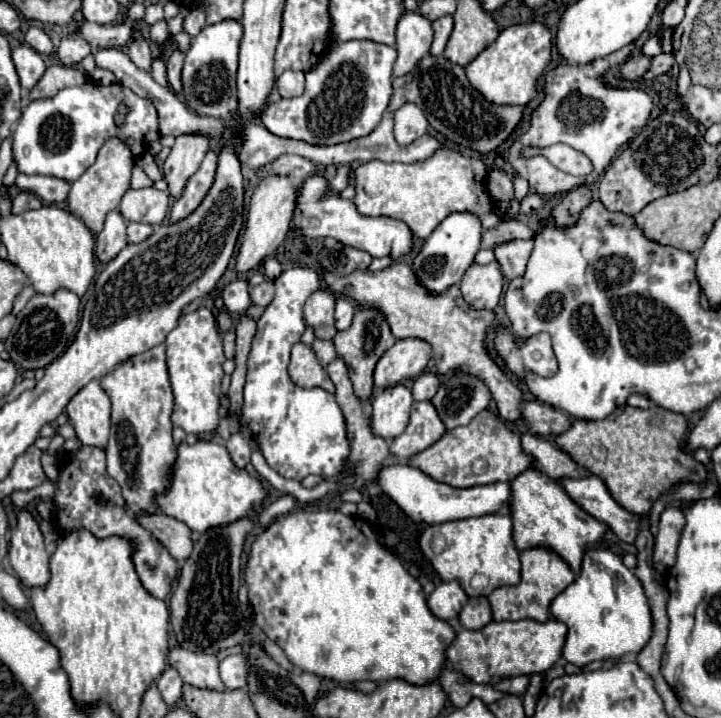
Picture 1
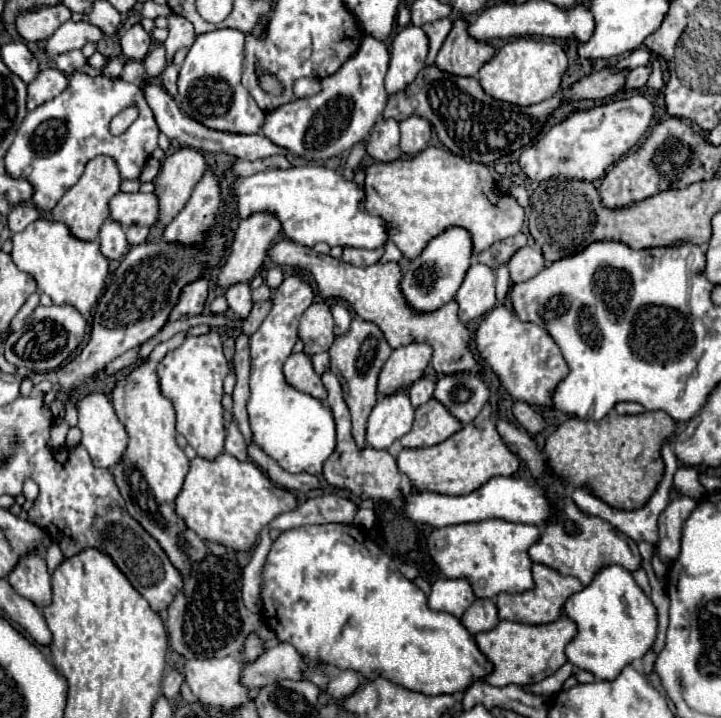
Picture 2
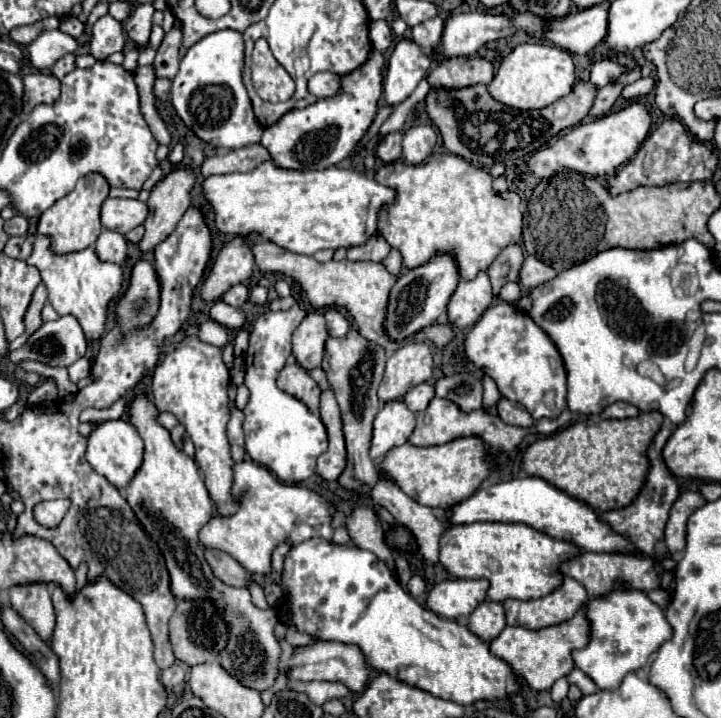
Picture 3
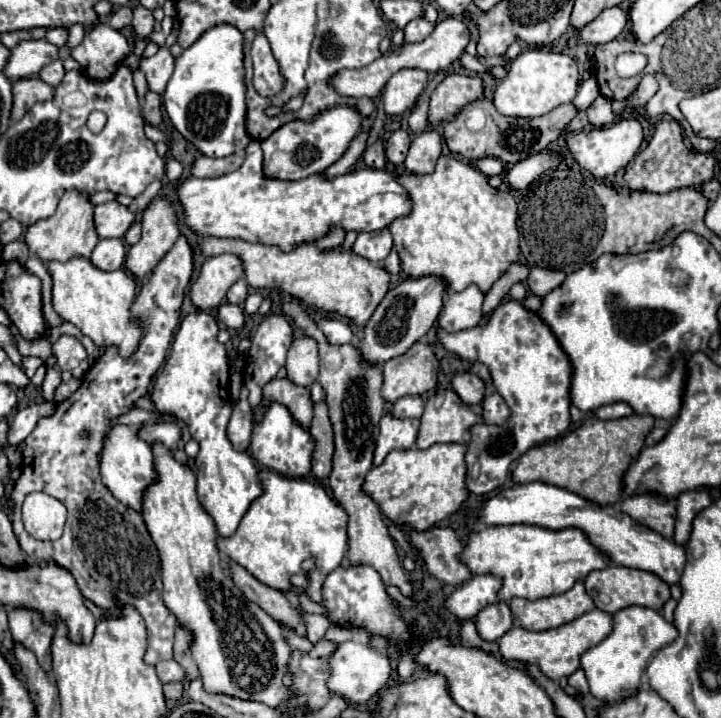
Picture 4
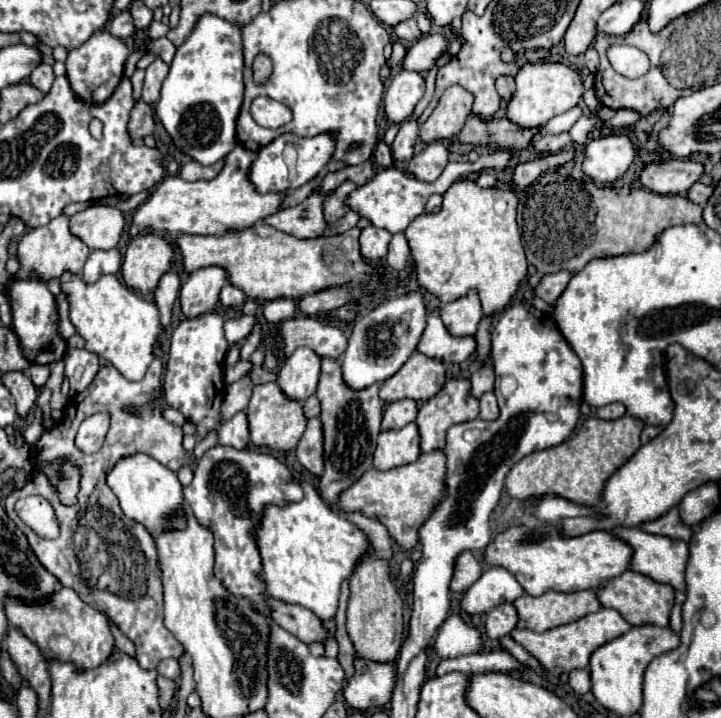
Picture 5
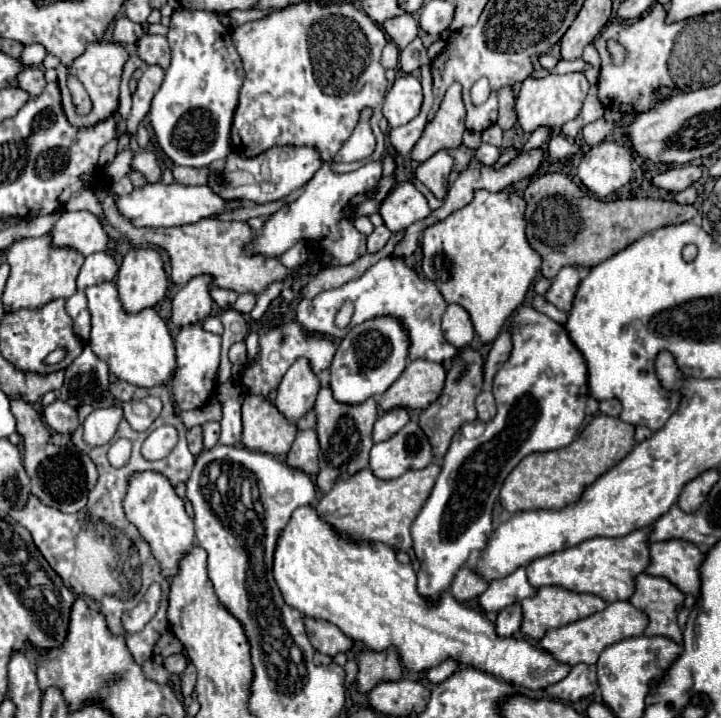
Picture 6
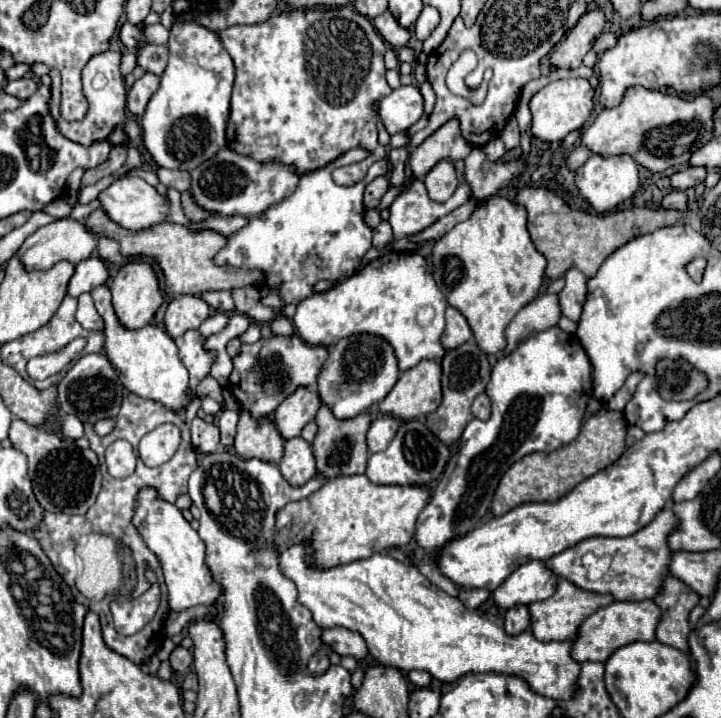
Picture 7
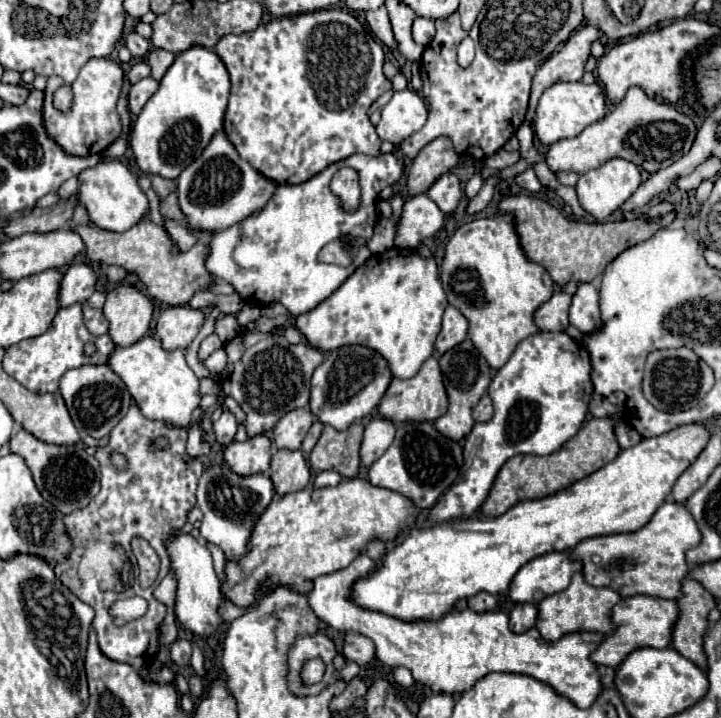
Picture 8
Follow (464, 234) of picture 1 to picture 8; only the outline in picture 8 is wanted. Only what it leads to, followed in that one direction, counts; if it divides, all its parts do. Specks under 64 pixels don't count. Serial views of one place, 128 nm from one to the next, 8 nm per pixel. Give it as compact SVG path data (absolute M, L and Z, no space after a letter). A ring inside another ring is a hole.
M344 346L340 350L328 352L324 362L316 368L310 388L310 412L334 430L346 430L356 420L368 416L384 396L392 374L388 372L388 362L370 348L364 346Z

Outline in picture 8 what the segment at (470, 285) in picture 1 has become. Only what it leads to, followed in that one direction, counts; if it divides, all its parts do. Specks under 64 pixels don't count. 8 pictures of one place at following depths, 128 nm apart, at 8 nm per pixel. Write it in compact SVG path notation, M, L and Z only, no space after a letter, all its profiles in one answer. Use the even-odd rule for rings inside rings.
M448 306L442 318L442 330L436 338L436 350L444 354L446 350L460 344L466 338L466 334L468 334L468 320L460 314L460 310Z

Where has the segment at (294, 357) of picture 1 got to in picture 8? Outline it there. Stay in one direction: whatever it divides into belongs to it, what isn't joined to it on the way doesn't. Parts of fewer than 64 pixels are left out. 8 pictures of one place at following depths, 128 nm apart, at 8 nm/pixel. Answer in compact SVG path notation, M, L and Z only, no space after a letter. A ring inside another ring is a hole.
M254 436L246 442L230 442L224 450L224 464L238 476L266 474L272 458L272 442L266 436Z

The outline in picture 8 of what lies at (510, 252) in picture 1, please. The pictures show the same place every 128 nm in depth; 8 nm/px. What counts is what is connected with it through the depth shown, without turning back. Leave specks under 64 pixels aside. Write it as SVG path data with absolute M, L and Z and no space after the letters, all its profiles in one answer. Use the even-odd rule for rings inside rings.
M578 284L578 292L574 294L570 306L570 324L582 334L592 334L602 326L598 292L592 284Z

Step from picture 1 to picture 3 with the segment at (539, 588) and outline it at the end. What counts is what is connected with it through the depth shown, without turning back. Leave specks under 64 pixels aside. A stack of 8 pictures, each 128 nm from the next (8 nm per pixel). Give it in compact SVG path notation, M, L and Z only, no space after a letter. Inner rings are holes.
M566 576L564 584L538 600L506 600L506 622L508 626L526 626L540 630L570 620L578 610L586 608L588 594L580 582Z

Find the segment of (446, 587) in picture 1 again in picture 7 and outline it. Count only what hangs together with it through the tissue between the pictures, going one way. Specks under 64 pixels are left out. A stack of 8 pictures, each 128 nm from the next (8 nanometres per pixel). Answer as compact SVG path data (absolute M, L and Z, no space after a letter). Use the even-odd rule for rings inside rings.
M530 560L516 568L494 592L494 600L502 608L516 604L532 604L554 594L558 576L542 560Z

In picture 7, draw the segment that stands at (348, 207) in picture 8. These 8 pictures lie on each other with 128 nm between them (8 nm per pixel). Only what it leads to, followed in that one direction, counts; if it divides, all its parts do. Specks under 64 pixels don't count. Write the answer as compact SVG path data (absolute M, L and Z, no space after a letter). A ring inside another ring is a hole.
M352 6L326 10L288 10L270 16L264 24L230 26L222 30L218 38L228 50L236 68L226 130L228 146L234 152L250 156L258 162L282 162L286 166L294 166L298 174L308 174L326 166L352 148L368 150L366 160L342 166L338 170L338 186L352 186L362 182L370 164L386 156L386 148L378 142L378 112L372 110L372 102L382 100L392 92L386 82L384 68L386 44L376 28L372 28L372 22L358 14Z

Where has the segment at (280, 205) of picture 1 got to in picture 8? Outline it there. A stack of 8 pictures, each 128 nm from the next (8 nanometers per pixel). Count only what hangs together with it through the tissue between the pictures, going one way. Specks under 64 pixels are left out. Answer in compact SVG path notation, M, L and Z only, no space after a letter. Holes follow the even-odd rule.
M170 306L162 310L156 324L156 338L166 352L184 350L196 338L204 324L204 314L188 306Z

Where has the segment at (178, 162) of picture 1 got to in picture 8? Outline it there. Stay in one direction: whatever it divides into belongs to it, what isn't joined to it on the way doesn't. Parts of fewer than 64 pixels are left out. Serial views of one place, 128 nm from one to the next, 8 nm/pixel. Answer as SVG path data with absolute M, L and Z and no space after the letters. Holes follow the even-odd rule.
M118 284L108 292L104 316L110 322L110 338L116 346L132 346L146 336L152 320L152 302L134 286Z

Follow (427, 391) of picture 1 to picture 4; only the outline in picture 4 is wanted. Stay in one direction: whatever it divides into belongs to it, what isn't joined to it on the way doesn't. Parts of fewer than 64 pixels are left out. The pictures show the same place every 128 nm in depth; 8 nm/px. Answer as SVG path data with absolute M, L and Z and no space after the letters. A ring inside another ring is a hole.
M404 396L394 402L390 412L396 418L420 418L424 412L424 402L420 396Z

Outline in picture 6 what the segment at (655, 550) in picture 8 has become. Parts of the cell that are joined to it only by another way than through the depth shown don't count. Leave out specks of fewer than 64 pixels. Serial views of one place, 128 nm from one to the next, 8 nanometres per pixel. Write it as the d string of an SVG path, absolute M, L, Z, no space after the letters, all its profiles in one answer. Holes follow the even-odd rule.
M646 526L622 538L590 538L580 542L578 546L566 548L564 552L556 552L552 556L544 556L526 566L528 580L532 586L562 586L572 592L588 592L596 594L606 602L630 600L636 588L638 574L646 572L650 566L650 534L654 526ZM584 566L584 570L578 570Z

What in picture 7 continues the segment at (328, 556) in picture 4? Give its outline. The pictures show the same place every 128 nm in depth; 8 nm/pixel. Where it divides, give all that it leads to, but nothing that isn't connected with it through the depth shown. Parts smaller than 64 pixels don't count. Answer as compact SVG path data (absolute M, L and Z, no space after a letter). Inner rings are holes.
M294 544L294 546L290 546L288 550L284 550L284 552L280 554L280 568L282 568L282 572L296 584L300 604L304 604L304 606L312 612L312 616L314 616L316 624L320 624L320 628L336 628L336 626L342 626L342 628L348 628L348 630L352 630L352 632L362 634L364 640L366 640L366 644L368 644L370 654L372 654L380 664L384 664L384 666L388 666L388 668L398 668L400 672L426 670L426 672L430 672L432 678L436 678L436 680L440 680L440 682L446 682L446 684L452 684L452 682L460 680L462 676L474 674L474 672L512 674L512 676L524 678L524 680L530 684L532 690L536 690L538 694L542 694L542 696L546 696L546 698L552 698L552 700L570 700L570 698L576 694L576 682L578 682L578 676L580 676L580 664L572 658L572 646L574 646L572 640L548 642L548 644L544 644L544 642L536 640L534 634L532 634L530 630L526 630L526 632L522 632L522 634L516 634L516 636L508 636L508 634L504 632L504 620L502 620L502 616L494 616L494 614L486 614L486 612L482 612L482 610L470 610L470 608L466 608L458 598L452 598L452 596L448 596L444 590L440 590L438 586L434 586L434 584L432 584L426 576L422 576L414 566L410 566L408 562L398 562L398 560L386 556L386 554L372 554L372 556L366 558L366 560L356 560L356 562L350 562L350 564L344 564L344 566L336 566L336 568L330 568L330 570L316 570L316 568L310 568L310 556L312 556L312 550L310 550L306 544Z

